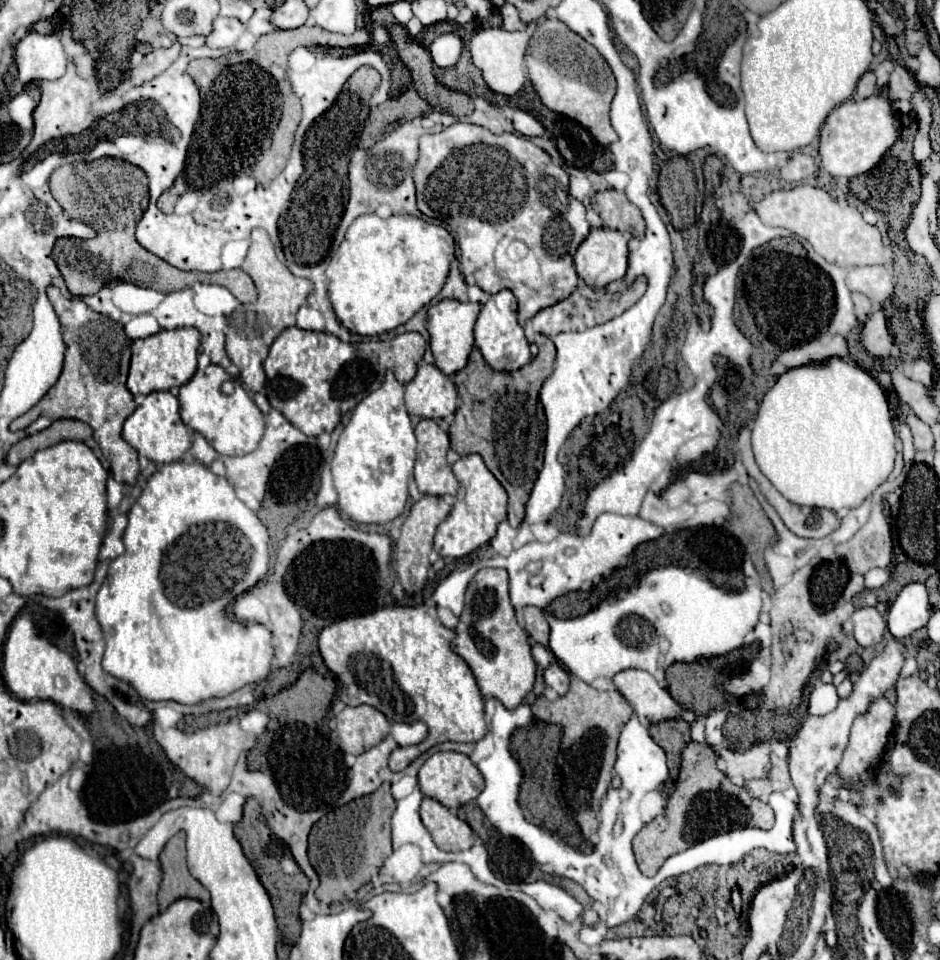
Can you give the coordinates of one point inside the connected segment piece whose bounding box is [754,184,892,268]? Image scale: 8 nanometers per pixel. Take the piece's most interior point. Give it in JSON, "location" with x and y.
{"location":[839,234]}

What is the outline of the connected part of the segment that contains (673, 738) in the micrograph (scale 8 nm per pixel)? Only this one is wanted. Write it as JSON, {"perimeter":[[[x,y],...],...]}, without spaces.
{"perimeter":[[[664,720],[658,724],[650,726],[650,734],[654,742],[664,748],[668,756],[668,768],[670,768],[670,778],[666,782],[668,788],[672,788],[678,770],[680,770],[680,754],[690,742],[690,724],[686,720]]]}

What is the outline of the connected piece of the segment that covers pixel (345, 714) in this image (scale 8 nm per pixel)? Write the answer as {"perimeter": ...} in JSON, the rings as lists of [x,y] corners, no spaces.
{"perimeter":[[[346,706],[336,714],[336,720],[340,748],[356,756],[380,744],[390,734],[390,722],[372,706]]]}

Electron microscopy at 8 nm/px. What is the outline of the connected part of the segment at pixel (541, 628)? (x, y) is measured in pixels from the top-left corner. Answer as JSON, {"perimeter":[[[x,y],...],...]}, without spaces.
{"perimeter":[[[526,606],[524,608],[524,628],[528,630],[528,634],[534,642],[548,644],[550,626],[548,626],[540,608],[536,608],[536,606]]]}

